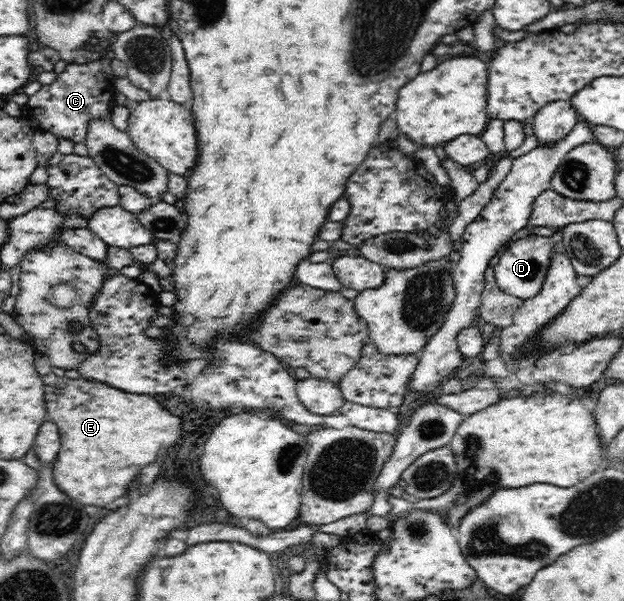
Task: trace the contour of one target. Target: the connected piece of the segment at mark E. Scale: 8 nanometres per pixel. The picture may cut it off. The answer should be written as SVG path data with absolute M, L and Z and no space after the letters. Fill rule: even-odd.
M35 353L34 364L43 381L47 415L61 433L61 451L53 465L55 483L71 499L95 507L113 503L139 481L143 467L161 457L161 449L179 441L181 419L165 411L157 399L117 391L84 377L67 378L41 353Z

